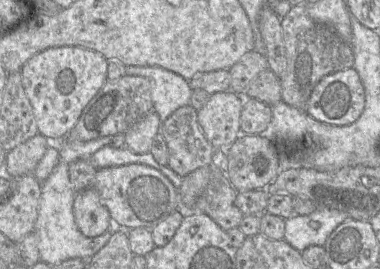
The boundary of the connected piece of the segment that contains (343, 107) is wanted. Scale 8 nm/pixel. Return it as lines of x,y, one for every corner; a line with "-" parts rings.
351,67
324,76
313,89
305,111
320,122
344,126
355,122
364,107
364,87

